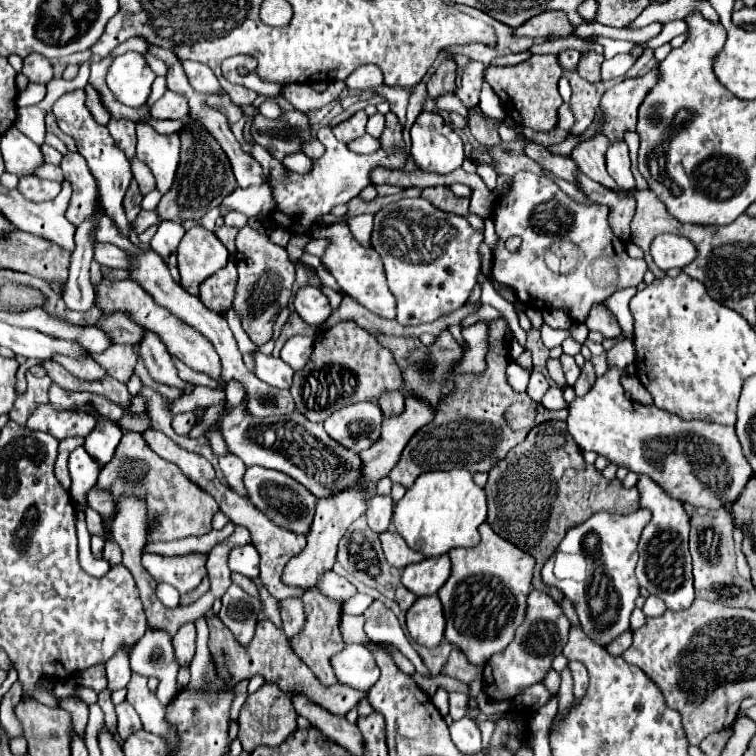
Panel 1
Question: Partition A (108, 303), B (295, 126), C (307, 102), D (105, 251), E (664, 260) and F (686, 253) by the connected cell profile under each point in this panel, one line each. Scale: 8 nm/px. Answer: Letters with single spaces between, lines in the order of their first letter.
A
B
C
D
E F

